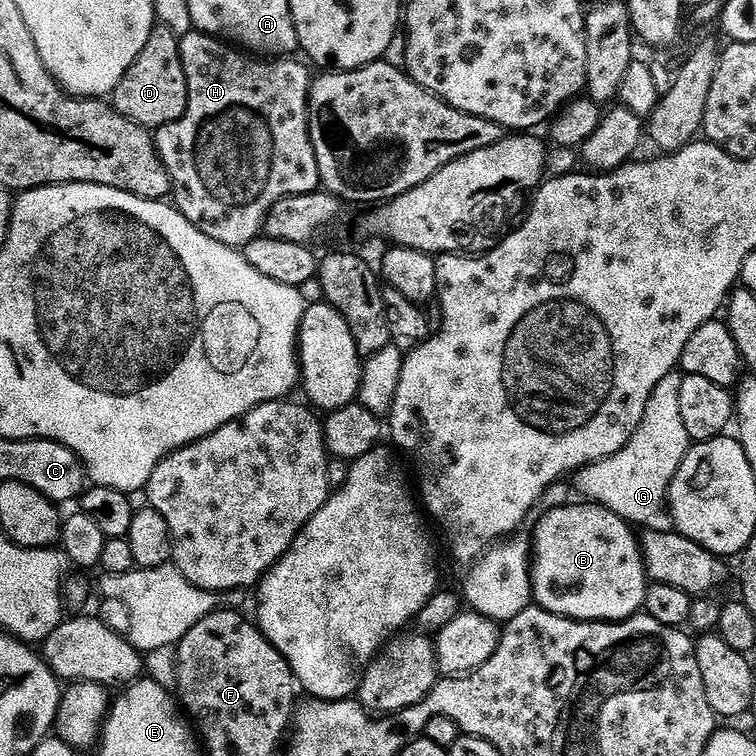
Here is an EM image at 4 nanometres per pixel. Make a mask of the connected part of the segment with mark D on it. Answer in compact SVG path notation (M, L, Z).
M165 26L152 29L152 37L146 42L142 54L120 83L114 106L125 118L149 130L183 118L188 110L188 79L184 73L184 57L180 54L180 40L171 29Z

